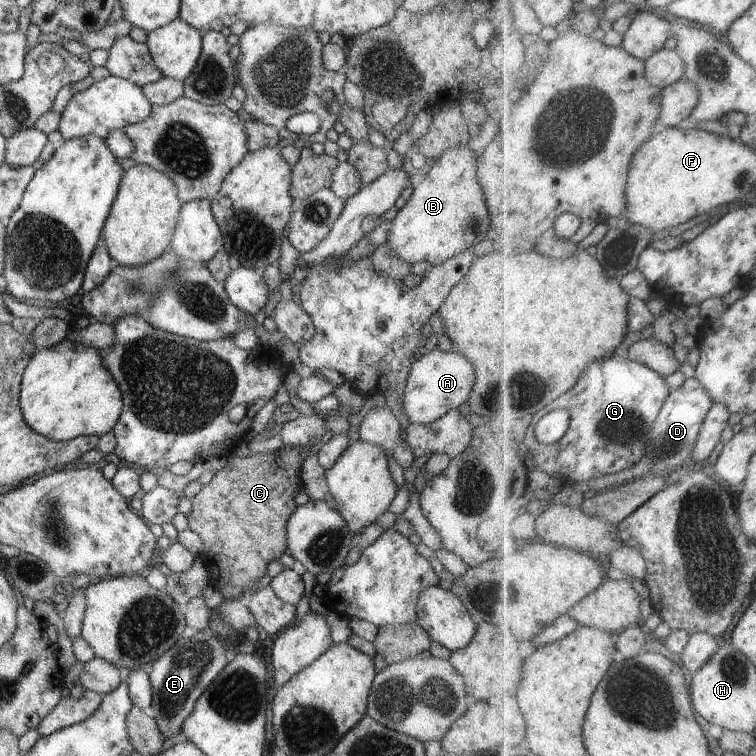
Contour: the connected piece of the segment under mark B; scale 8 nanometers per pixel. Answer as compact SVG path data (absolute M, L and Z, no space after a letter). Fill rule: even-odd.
M468 145L453 146L440 156L432 168L428 169L424 180L416 188L412 188L408 202L397 211L395 220L391 222L386 244L393 255L411 265L426 260L430 267L433 267L466 249L479 250L490 235L491 217L485 203L484 191L477 177L478 157L479 154Z

